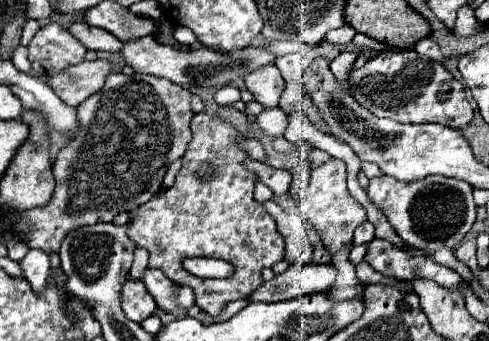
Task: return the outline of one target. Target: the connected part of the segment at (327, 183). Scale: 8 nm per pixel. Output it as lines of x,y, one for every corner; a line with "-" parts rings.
330,159
318,167
312,169
310,173
310,187
306,197
296,201
298,207
304,205
304,215
310,221
310,225
318,231
320,241
324,249
334,255
348,247
354,237
354,229
366,221
366,211
364,207
348,193
346,187
346,165
342,159

